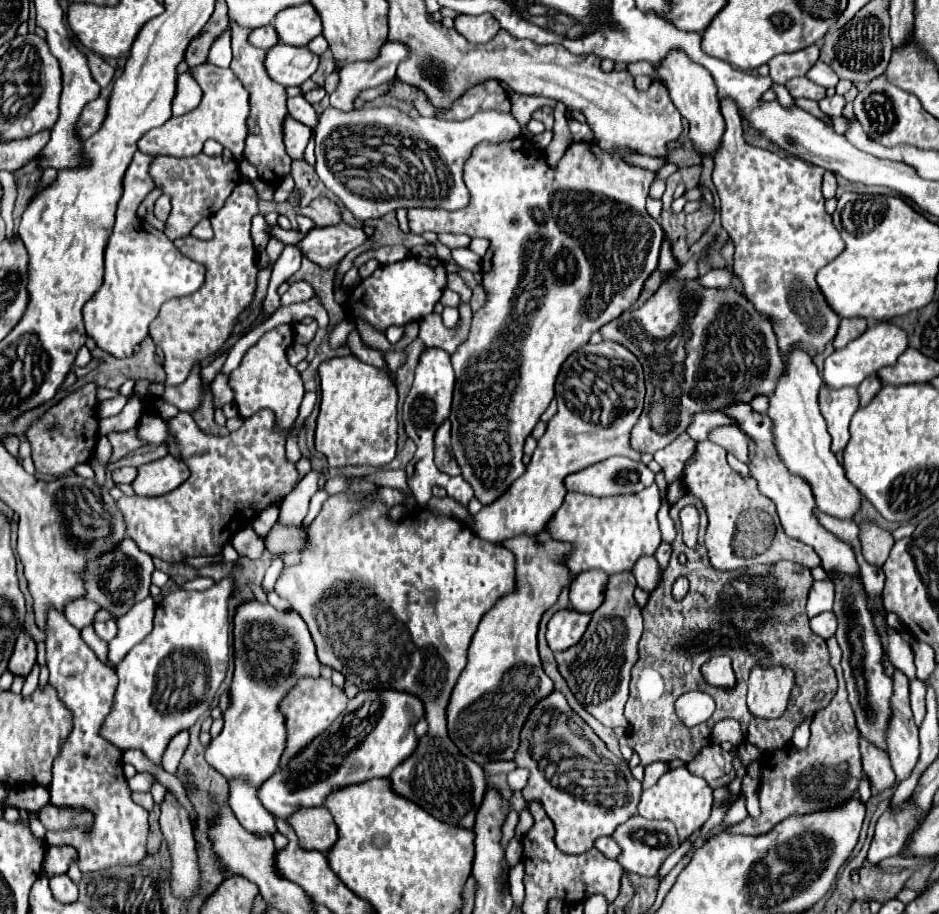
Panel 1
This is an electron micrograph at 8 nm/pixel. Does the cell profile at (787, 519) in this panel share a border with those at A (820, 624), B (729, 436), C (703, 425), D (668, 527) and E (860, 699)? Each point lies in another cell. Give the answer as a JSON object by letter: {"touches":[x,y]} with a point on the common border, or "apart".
{"A":"apart","B":{"touches":[748,442]},"C":{"touches":[730,417]},"D":"apart","E":{"touches":[846,576]}}

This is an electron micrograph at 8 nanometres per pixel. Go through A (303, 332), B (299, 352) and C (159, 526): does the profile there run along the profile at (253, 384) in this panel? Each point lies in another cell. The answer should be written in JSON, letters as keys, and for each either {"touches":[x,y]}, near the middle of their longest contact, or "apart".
{"A":{"touches":[293,333]},"B":{"touches":[286,355]},"C":{"touches":[274,417]}}

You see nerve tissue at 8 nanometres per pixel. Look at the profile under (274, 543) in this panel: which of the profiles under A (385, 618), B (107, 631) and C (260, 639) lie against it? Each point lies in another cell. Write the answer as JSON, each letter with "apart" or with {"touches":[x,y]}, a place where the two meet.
{"A":{"touches":[302,550]},"B":"apart","C":"apart"}

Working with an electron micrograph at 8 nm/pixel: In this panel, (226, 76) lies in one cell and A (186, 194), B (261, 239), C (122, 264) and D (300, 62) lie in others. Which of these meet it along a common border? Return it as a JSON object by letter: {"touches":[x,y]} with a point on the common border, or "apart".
{"A":{"touches":[177,157]},"B":"apart","C":{"touches":[146,153]},"D":"apart"}

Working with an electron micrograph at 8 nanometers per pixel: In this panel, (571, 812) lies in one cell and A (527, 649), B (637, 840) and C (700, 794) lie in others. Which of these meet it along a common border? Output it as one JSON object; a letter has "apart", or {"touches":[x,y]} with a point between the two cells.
{"A":{"touches":[526,721]},"B":{"touches":[623,823]},"C":{"touches":[639,802]}}

